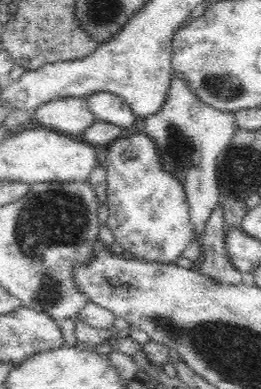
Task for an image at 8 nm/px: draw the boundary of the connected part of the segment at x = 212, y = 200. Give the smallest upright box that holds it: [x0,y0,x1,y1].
[145,73,237,240]

